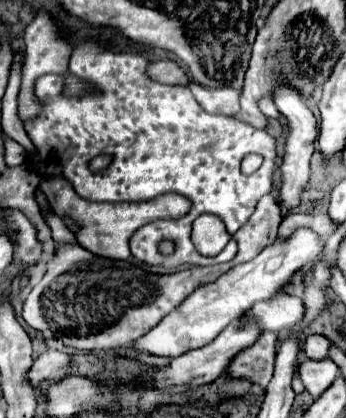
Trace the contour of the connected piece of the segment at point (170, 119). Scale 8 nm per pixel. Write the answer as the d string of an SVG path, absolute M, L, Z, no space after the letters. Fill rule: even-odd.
M93 39L81 41L71 53L69 73L81 81L91 83L97 91L83 93L79 97L69 97L63 93L65 79L55 73L41 75L35 81L35 87L33 87L35 97L43 103L43 109L35 117L25 121L27 137L31 139L31 143L35 147L35 151L29 159L29 165L41 177L63 175L73 185L75 193L87 201L147 201L147 199L153 199L155 195L161 195L167 191L177 191L177 193L189 197L193 201L193 209L183 219L155 221L155 223L143 225L141 229L137 229L133 233L131 253L141 263L175 269L175 267L183 267L183 265L207 267L207 265L231 261L237 255L237 241L231 239L217 257L205 257L195 249L195 245L191 241L191 225L199 215L213 213L213 215L221 217L221 221L225 223L225 227L231 235L239 227L243 227L247 223L247 219L253 215L257 201L263 195L277 193L277 183L275 183L277 141L271 135L267 135L265 131L259 131L235 117L205 113L187 87L161 85L161 83L153 81L147 75L149 63L151 63L151 59L147 55L143 55L141 51L133 51L133 49L111 51ZM101 153L111 155L113 161L103 171L93 173L89 169L89 161ZM249 153L263 155L265 161L253 175L243 175L241 161ZM163 239L171 239L177 245L175 255L171 255L171 257L159 255L157 245Z

